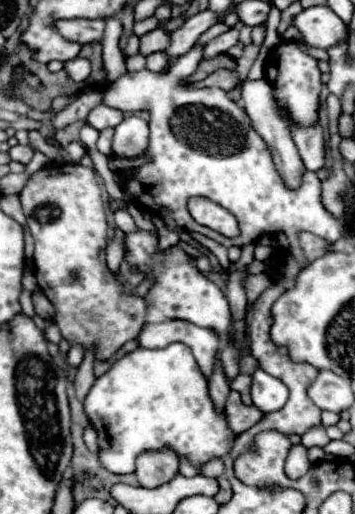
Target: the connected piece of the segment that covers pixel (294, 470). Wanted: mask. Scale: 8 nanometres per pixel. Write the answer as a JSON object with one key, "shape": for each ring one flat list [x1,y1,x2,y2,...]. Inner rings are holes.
{"shape":[[286,459,286,475,290,479,298,479,298,477,306,475,308,469,310,469,308,459]]}

